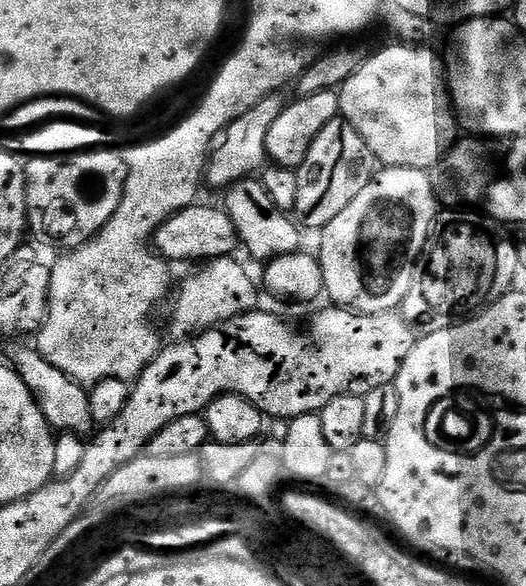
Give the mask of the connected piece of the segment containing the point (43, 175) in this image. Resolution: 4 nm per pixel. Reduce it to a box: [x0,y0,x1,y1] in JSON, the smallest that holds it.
[27,146,127,249]

